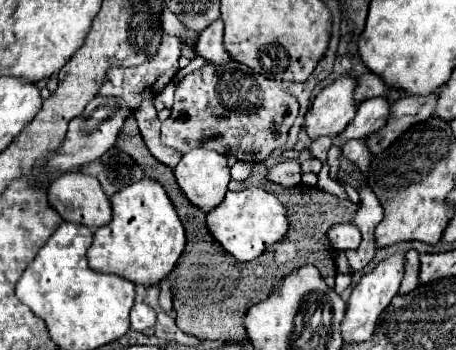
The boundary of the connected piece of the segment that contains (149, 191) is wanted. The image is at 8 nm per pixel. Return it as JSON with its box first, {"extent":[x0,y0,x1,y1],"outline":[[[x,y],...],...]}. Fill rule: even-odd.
{"extent":[87,179,185,285],"outline":[[[141,179],[111,197],[113,219],[95,231],[93,245],[87,251],[89,267],[97,273],[111,273],[139,285],[157,285],[171,273],[185,249],[185,229],[169,201],[165,189],[151,179]]]}

